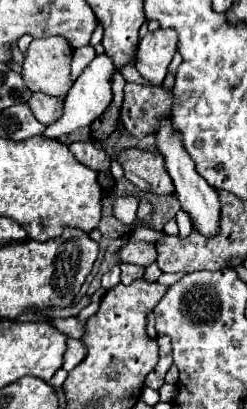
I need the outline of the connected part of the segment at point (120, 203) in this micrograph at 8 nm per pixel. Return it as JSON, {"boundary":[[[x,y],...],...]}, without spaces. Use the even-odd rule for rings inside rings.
{"boundary":[[[122,196],[114,204],[114,216],[128,226],[136,220],[136,210],[138,210],[138,200],[134,196]]]}

